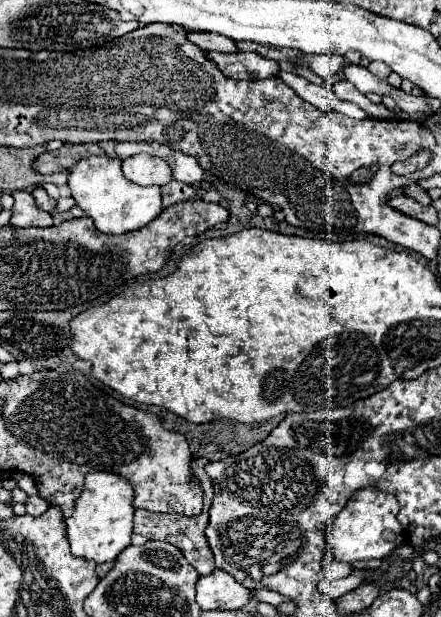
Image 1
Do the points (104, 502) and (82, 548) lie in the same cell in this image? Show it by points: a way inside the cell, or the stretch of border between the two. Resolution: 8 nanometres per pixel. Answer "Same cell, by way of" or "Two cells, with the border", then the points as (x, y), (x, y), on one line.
Same cell, by way of (86, 524)

